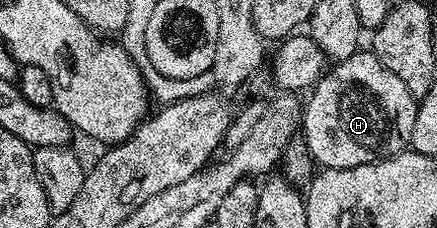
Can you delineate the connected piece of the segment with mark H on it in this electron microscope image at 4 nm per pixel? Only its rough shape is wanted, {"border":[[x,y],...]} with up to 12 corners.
{"border":[[370,50],[301,111],[320,168],[408,150],[416,96]]}

